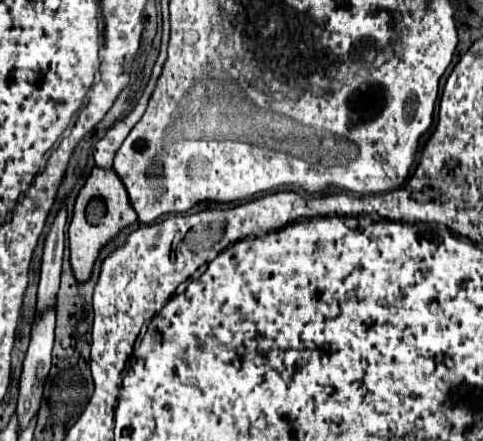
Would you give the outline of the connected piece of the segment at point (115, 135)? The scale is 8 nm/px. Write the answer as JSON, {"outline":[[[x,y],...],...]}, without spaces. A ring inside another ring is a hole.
{"outline":[[[136,104],[134,110],[126,118],[118,120],[106,132],[106,136],[102,140],[98,140],[98,144],[94,146],[94,160],[98,166],[104,166],[104,168],[112,166],[112,158],[114,158],[116,150],[120,148],[120,144],[124,142],[128,132],[134,128],[134,124],[140,120],[140,116],[144,114],[144,108],[146,108],[146,104]]]}

